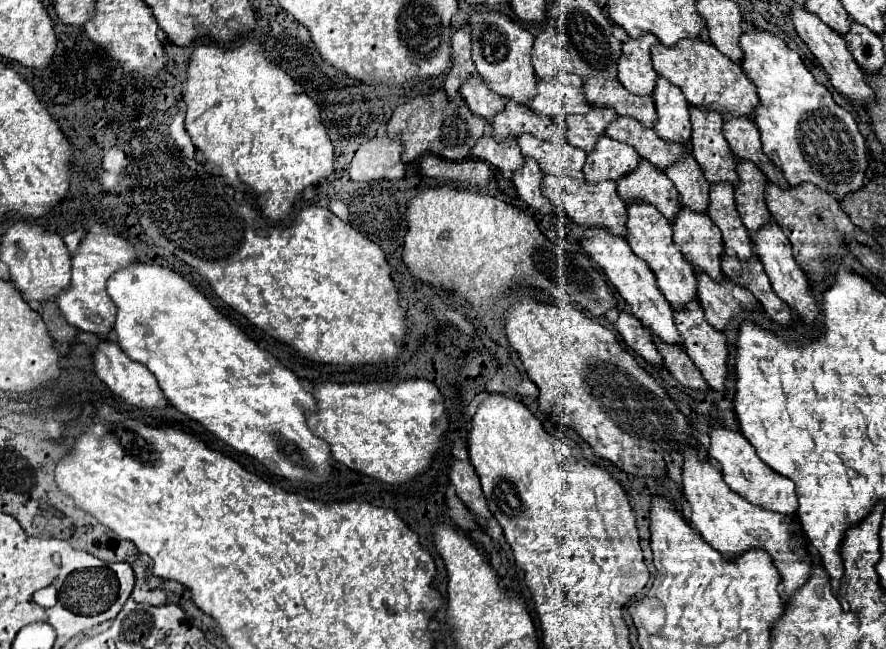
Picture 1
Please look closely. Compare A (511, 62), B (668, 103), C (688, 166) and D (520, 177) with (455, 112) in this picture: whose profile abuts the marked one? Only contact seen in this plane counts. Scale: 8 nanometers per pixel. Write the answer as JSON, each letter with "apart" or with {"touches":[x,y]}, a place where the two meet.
{"A":"apart","B":"apart","C":"apart","D":"apart"}

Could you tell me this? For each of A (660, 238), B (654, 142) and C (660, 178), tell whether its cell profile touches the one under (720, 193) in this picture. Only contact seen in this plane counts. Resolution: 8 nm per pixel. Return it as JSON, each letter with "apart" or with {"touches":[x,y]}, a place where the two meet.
{"A":"apart","B":"apart","C":"apart"}

